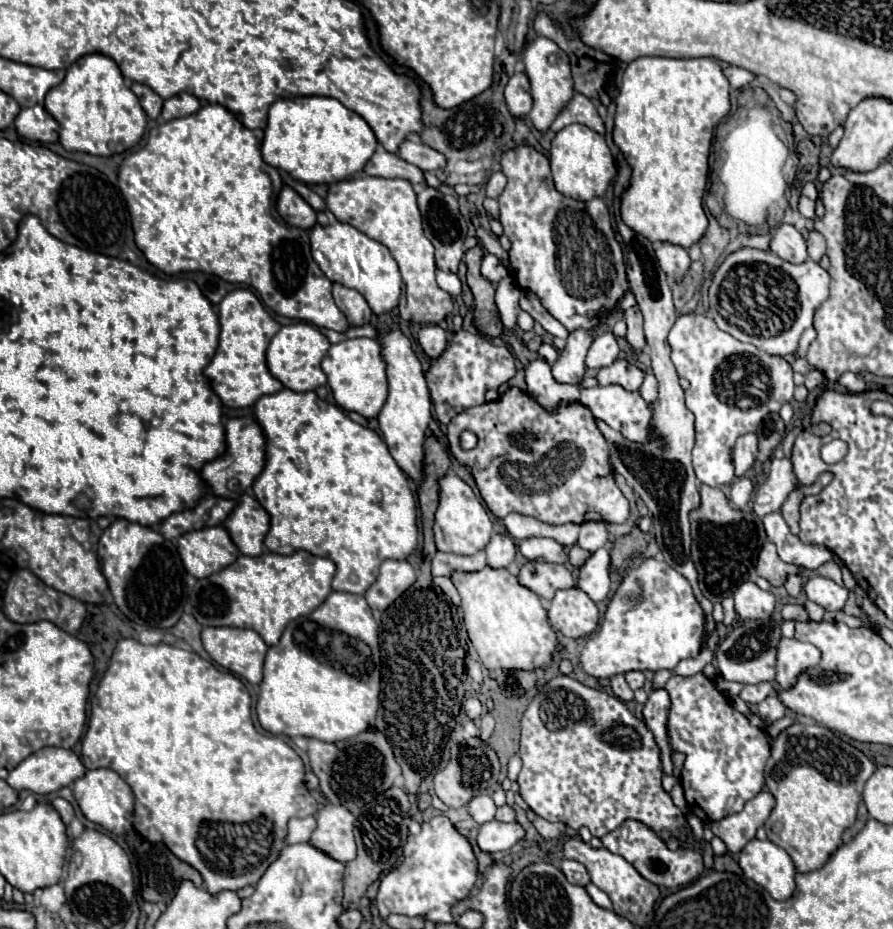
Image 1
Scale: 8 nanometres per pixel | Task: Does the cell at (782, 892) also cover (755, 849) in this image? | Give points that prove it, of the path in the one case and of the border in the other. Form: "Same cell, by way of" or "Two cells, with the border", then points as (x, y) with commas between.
Same cell, by way of (783, 890), (764, 867)

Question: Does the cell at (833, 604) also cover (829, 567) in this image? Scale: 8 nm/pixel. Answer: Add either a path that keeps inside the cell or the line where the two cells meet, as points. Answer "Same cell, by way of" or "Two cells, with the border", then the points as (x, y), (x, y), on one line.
Two cells, with the border (819, 573), (823, 577), (830, 578), (830, 580), (834, 580), (834, 582), (837, 582), (839, 585), (842, 585)

